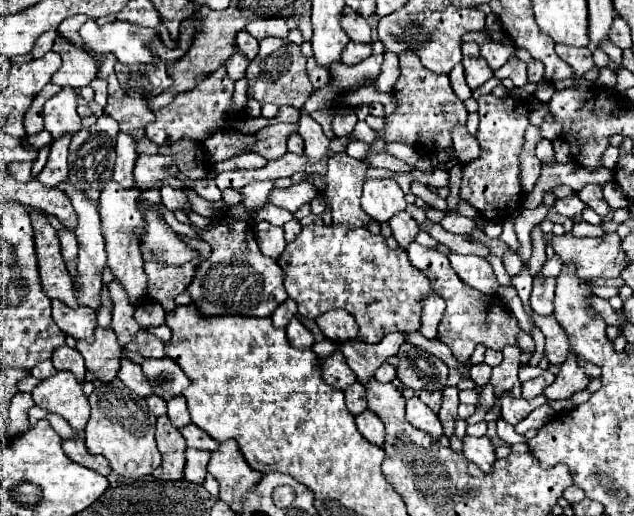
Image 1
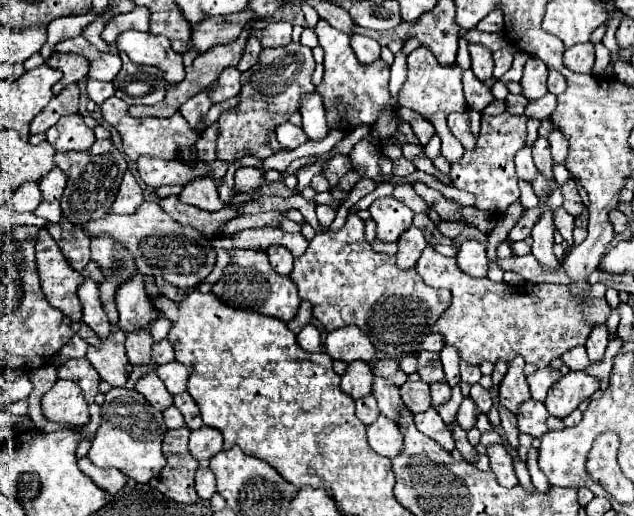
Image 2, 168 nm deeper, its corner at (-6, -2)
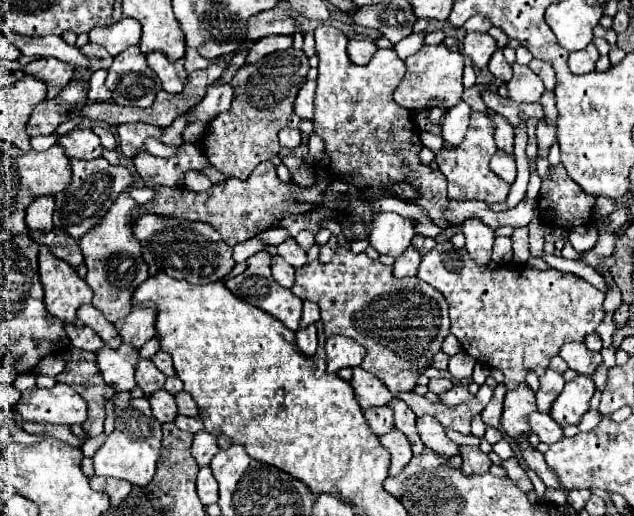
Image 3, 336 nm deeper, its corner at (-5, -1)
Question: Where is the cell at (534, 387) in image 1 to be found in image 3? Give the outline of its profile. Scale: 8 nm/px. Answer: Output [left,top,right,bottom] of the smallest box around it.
[535,368,565,412]

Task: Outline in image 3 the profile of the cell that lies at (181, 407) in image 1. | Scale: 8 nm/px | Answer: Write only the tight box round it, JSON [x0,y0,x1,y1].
[175,390,197,418]

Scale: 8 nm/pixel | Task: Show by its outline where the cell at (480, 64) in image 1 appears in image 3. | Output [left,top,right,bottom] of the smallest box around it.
[463,32,497,70]

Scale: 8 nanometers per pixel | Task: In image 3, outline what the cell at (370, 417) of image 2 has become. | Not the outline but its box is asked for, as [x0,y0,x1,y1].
[365,406,393,434]

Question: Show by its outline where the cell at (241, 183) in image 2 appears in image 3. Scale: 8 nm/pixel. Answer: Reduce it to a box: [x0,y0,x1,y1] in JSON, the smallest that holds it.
[137,26,447,246]

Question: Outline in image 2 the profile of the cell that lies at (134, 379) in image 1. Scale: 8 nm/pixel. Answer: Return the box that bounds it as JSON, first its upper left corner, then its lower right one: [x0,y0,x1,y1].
[136,373,174,411]

